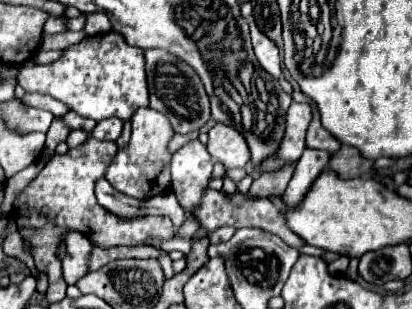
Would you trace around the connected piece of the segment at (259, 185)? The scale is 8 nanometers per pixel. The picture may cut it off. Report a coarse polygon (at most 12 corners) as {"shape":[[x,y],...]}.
{"shape":[[295,163],[259,175],[249,195],[269,197],[287,189]]}

